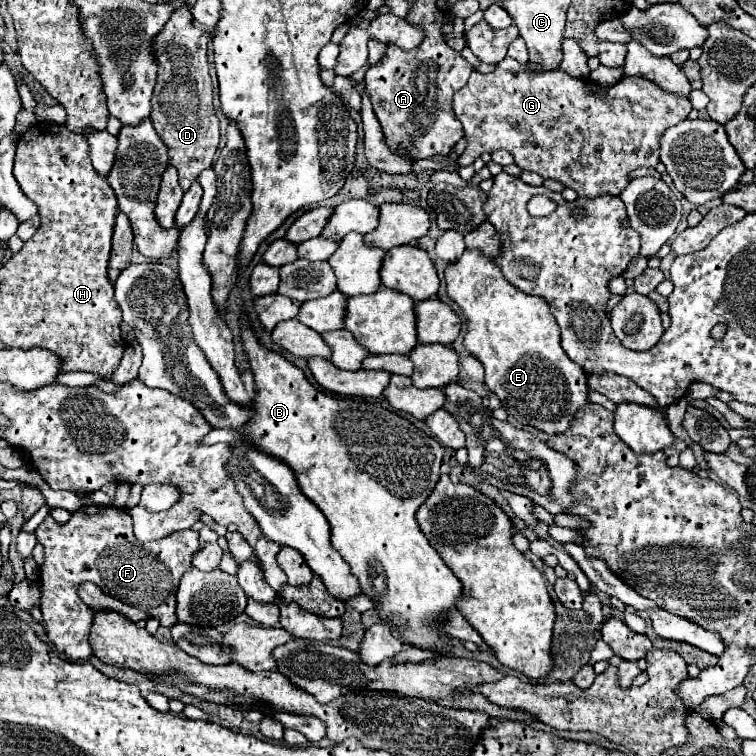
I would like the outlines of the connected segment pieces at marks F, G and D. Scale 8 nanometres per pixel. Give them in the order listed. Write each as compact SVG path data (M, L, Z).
M85 505L71 515L69 523L59 525L51 515L35 531L37 541L45 547L45 567L41 567L41 613L43 627L51 643L75 661L89 659L93 655L89 647L91 611L79 599L77 585L93 581L103 587L111 597L145 611L149 617L159 619L161 625L171 627L175 617L175 591L179 579L189 571L193 553L199 551L197 533L187 529L171 533L159 541L141 543L133 535L133 519L127 511L117 507Z
M511 57L497 63L495 71L487 75L473 71L467 85L453 95L451 107L467 139L467 147L459 157L459 167L471 165L483 153L505 149L515 157L519 169L539 173L543 179L555 179L571 187L579 197L589 199L607 193L619 195L627 187L627 175L631 171L655 167L659 163L659 139L663 131L685 121L691 111L689 99L665 93L643 77L623 77L611 87L587 93L587 79L573 79L561 69L535 73L529 65L521 65Z
M183 5L171 13L171 19L163 25L163 31L155 35L153 43L159 71L153 91L151 123L169 149L169 163L179 171L179 185L183 191L191 187L201 171L213 165L213 155L219 145L219 121L213 107L207 41L207 33L193 25L193 15L187 5Z

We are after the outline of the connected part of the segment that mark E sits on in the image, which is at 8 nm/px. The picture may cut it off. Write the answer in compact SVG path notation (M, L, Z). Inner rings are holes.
M465 249L465 253L447 265L445 269L447 293L461 307L467 317L467 335L463 339L465 349L475 355L485 367L485 385L501 399L503 409L521 425L531 425L535 429L545 431L547 435L557 435L567 431L573 415L587 405L587 377L585 371L571 361L561 349L559 327L555 317L551 315L543 297L527 295L513 287L497 267L491 257L481 255L481 251Z

